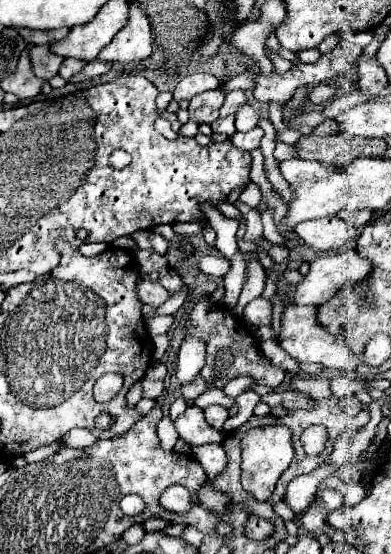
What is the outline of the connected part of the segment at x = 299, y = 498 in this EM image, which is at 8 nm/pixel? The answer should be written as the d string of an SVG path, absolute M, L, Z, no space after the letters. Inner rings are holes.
M319 466L313 472L295 478L291 484L288 485L284 501L295 514L305 512L305 508L309 508L309 504L315 500L315 492L319 488L319 484L331 476L337 468L335 466Z

